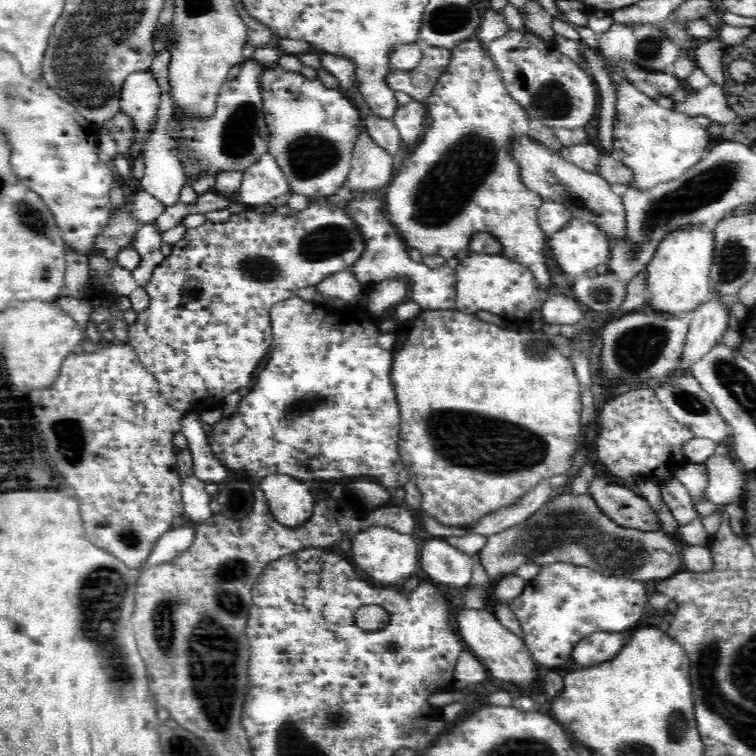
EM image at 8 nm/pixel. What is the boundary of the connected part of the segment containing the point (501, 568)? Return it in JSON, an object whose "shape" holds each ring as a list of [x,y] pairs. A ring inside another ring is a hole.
{"shape":[[[562,494],[551,498],[534,518],[488,537],[487,544],[478,552],[480,564],[484,566],[489,580],[498,580],[514,573],[523,564],[552,564],[566,561],[574,565],[594,569],[604,576],[626,577],[630,580],[647,581],[666,579],[680,568],[680,543],[665,532],[641,532],[632,528],[619,527],[599,506],[590,494]],[[654,550],[668,552],[669,564],[656,564],[650,559]]]}

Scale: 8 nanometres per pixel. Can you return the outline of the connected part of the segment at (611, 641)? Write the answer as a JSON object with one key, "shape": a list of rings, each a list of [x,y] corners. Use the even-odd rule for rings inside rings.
{"shape":[[[598,631],[579,642],[574,647],[572,657],[576,664],[592,666],[610,660],[622,650],[624,644],[625,638],[620,632]]]}

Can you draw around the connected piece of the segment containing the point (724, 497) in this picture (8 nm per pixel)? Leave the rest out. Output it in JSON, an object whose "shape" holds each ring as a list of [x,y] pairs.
{"shape":[[[712,456],[704,463],[708,470],[708,480],[704,496],[710,502],[726,506],[730,503],[740,503],[746,475],[734,466],[731,456]]]}

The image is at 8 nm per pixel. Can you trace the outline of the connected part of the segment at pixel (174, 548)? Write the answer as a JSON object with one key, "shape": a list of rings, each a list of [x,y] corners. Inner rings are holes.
{"shape":[[[190,526],[172,527],[164,536],[157,541],[157,546],[151,552],[148,562],[140,569],[141,571],[162,564],[163,561],[171,561],[184,552],[194,541],[195,528]]]}

